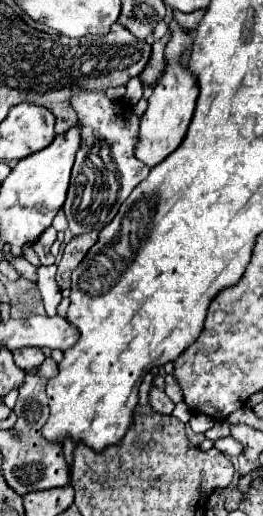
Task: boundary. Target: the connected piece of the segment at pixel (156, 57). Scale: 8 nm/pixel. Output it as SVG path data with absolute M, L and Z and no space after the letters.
M165 34L161 40L153 42L153 50L151 50L151 58L149 58L149 64L145 66L145 72L141 74L141 82L143 84L153 84L159 74L163 72L163 52L165 52L165 44L169 42L169 34Z

